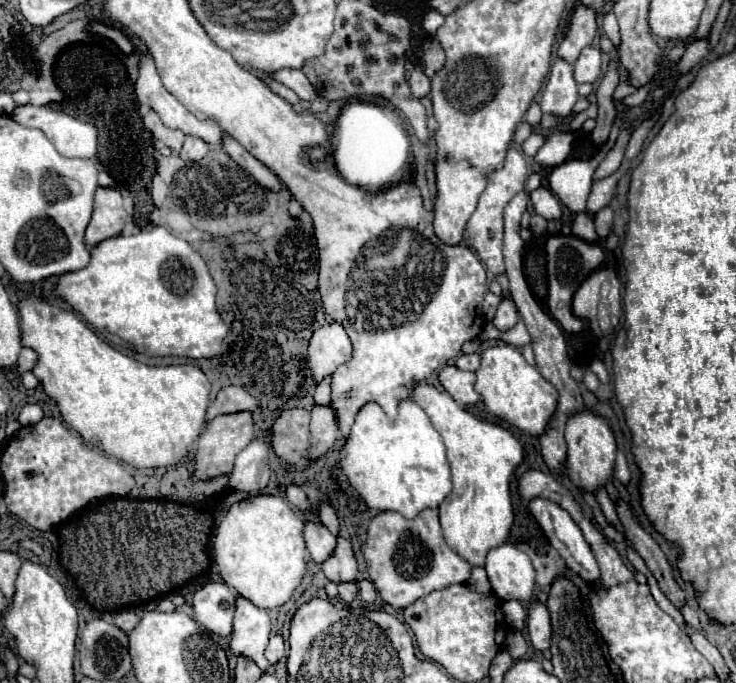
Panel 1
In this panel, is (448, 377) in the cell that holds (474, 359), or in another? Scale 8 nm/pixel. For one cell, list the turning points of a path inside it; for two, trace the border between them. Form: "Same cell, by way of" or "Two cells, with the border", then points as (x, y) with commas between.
Two cells, with the border (453, 362), (459, 369), (462, 369), (463, 371), (475, 372)

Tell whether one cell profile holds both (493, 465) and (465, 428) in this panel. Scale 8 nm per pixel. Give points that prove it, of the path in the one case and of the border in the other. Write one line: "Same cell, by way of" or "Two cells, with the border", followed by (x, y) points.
Same cell, by way of (486, 442)

